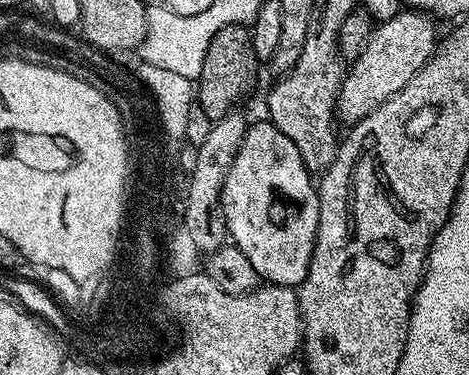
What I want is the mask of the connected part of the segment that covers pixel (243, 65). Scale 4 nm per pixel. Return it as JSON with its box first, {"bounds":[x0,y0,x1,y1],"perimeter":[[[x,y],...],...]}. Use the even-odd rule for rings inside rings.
{"bounds":[197,25,261,122],"perimeter":[[[229,25],[222,27],[209,43],[204,63],[197,80],[197,109],[208,117],[208,122],[220,121],[226,113],[232,112],[235,105],[251,89],[255,81],[255,72],[261,68],[261,62],[253,51],[251,30],[247,25]]]}

